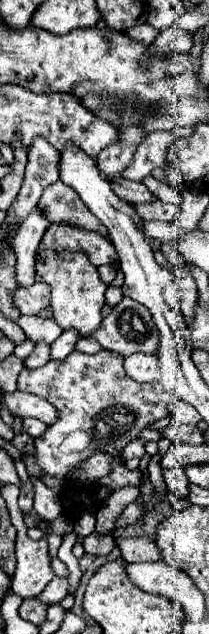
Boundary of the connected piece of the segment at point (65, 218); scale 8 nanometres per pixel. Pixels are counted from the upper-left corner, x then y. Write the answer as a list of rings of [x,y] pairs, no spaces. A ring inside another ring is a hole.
[[[56,181],[50,185],[44,195],[38,201],[38,209],[46,215],[50,223],[66,223],[70,227],[80,227],[86,231],[94,231],[108,239],[106,227],[84,207],[82,199],[72,191],[72,187],[64,185],[62,181]]]

